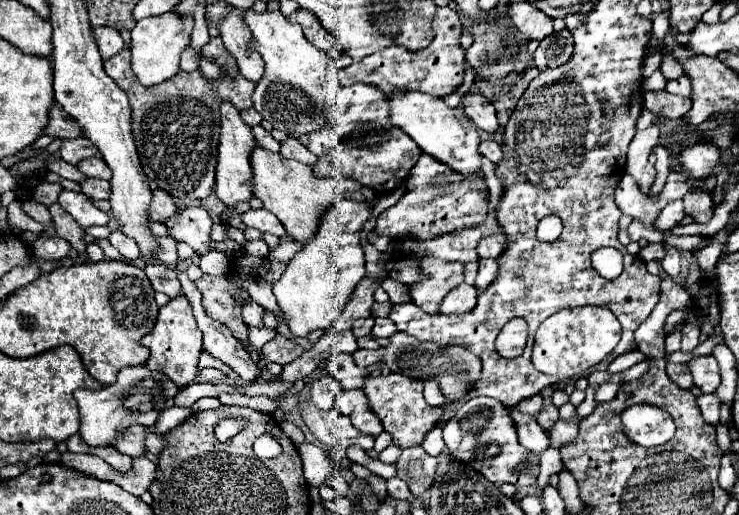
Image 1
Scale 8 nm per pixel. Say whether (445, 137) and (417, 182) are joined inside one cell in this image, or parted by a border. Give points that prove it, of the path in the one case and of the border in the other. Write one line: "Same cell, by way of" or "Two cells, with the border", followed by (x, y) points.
Two cells, with the border (423, 152), (435, 157), (438, 161), (452, 169), (453, 172), (460, 173), (461, 176), (480, 176), (485, 178)

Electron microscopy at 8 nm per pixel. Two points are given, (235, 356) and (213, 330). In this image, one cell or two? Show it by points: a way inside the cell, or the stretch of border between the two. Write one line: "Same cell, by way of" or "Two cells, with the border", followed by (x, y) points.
Same cell, by way of (221, 345)

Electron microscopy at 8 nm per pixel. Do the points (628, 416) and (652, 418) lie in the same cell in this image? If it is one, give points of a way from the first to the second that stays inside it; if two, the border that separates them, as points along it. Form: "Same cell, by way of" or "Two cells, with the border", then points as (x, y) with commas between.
Same cell, by way of (640, 418)

